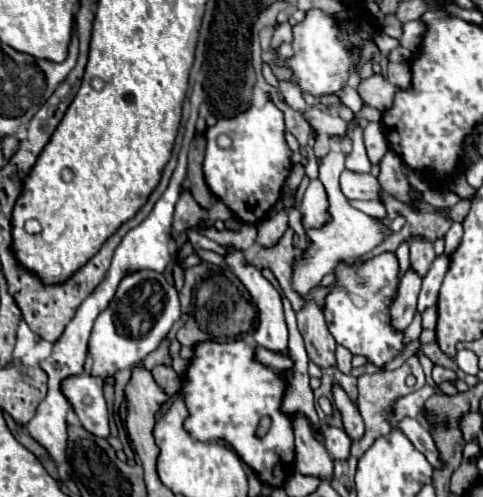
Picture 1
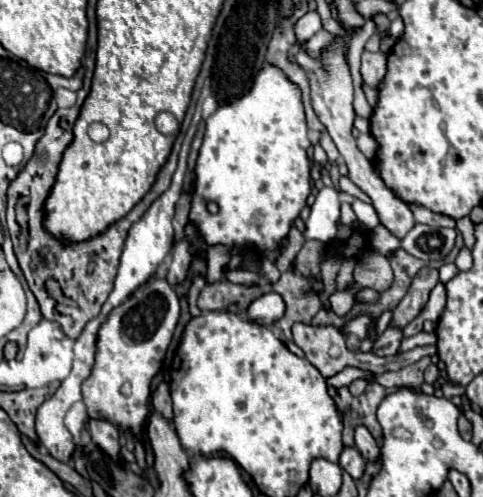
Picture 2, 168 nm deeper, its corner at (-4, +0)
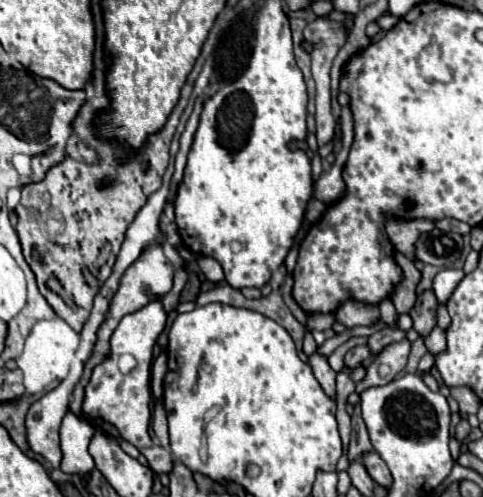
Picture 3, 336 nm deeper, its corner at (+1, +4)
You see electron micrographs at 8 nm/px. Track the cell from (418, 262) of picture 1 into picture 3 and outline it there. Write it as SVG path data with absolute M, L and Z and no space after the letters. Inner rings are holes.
M433 290L423 292L409 314L413 318L413 328L423 338L429 336L429 332L437 326L437 298L435 298Z

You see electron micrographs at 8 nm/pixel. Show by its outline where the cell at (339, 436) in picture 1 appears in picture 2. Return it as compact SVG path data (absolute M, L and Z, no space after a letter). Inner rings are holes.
M344 446L342 454L340 454L340 466L352 476L352 478L360 478L364 472L364 458L362 454L352 448L352 446Z

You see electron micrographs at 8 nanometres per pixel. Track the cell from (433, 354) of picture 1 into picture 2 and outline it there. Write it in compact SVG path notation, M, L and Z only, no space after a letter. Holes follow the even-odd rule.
M296 322L292 326L292 334L294 334L294 344L304 350L306 360L312 366L316 366L324 378L334 376L336 372L344 370L346 366L356 366L360 370L372 370L374 374L382 374L382 372L388 372L388 370L400 370L408 364L418 362L424 356L434 356L436 354L436 346L418 346L418 348L412 348L408 352L398 352L394 356L384 356L384 358L376 356L374 352L366 352L366 354L364 352L350 352L346 342L344 342L344 336L334 326L314 326L314 324Z

